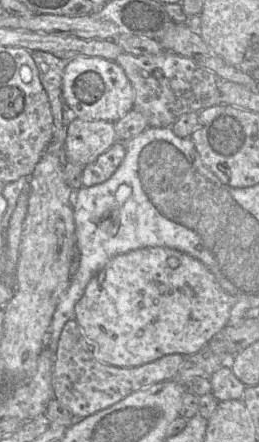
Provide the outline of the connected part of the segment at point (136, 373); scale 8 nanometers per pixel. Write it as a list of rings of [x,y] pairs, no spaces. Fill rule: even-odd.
[[[75,319],[68,321],[61,333],[53,370],[54,395],[74,417],[81,419],[106,409],[128,395],[158,382],[175,377],[185,356],[169,354],[137,367],[116,367],[99,361],[80,325]]]

